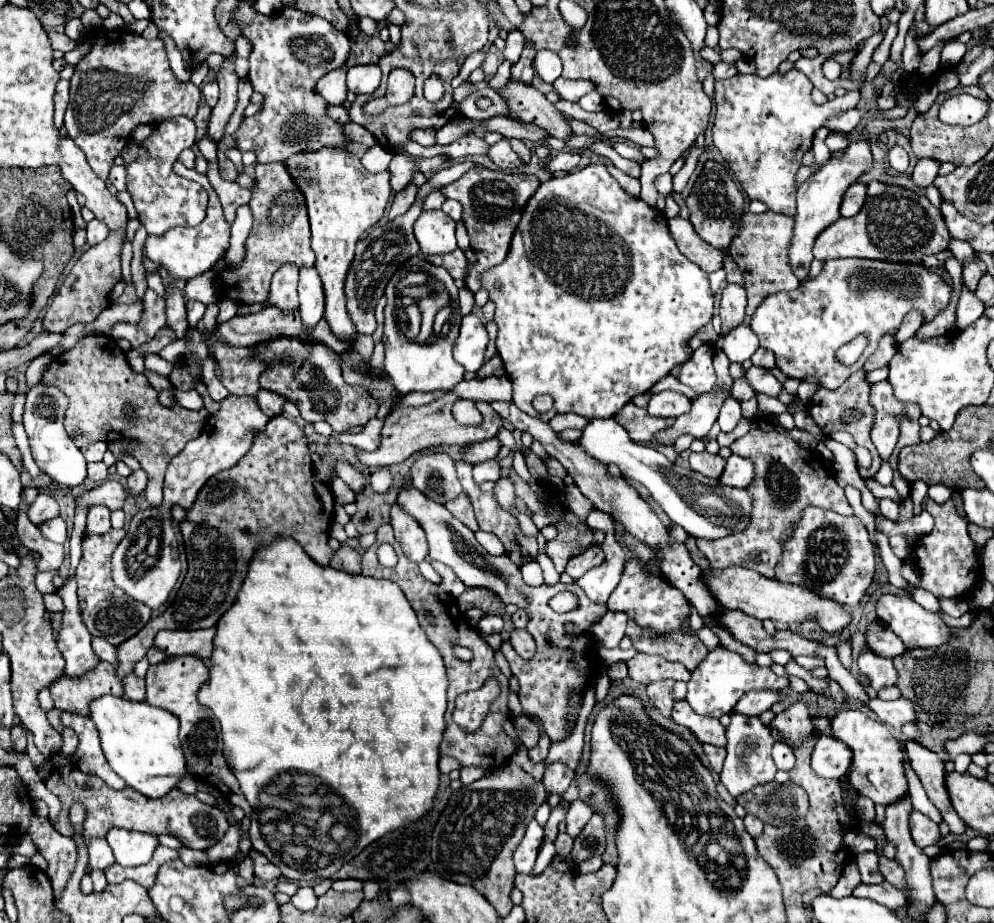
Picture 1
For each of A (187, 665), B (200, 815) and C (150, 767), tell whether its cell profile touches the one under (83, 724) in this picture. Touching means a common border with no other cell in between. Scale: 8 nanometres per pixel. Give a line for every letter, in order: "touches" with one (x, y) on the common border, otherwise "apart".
A: apart
B: touches (97, 776)
C: touches (104, 753)

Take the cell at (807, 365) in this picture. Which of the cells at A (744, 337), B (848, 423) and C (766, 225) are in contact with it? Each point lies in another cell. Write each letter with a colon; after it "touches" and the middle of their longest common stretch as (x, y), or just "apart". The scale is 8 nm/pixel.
A: touches (754, 332)
B: touches (842, 383)
C: touches (774, 293)

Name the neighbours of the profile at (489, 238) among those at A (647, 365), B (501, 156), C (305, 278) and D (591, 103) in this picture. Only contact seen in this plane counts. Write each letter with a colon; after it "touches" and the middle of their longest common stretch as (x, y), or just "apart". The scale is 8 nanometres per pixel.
A: touches (511, 238)
B: touches (509, 171)
C: apart
D: apart

